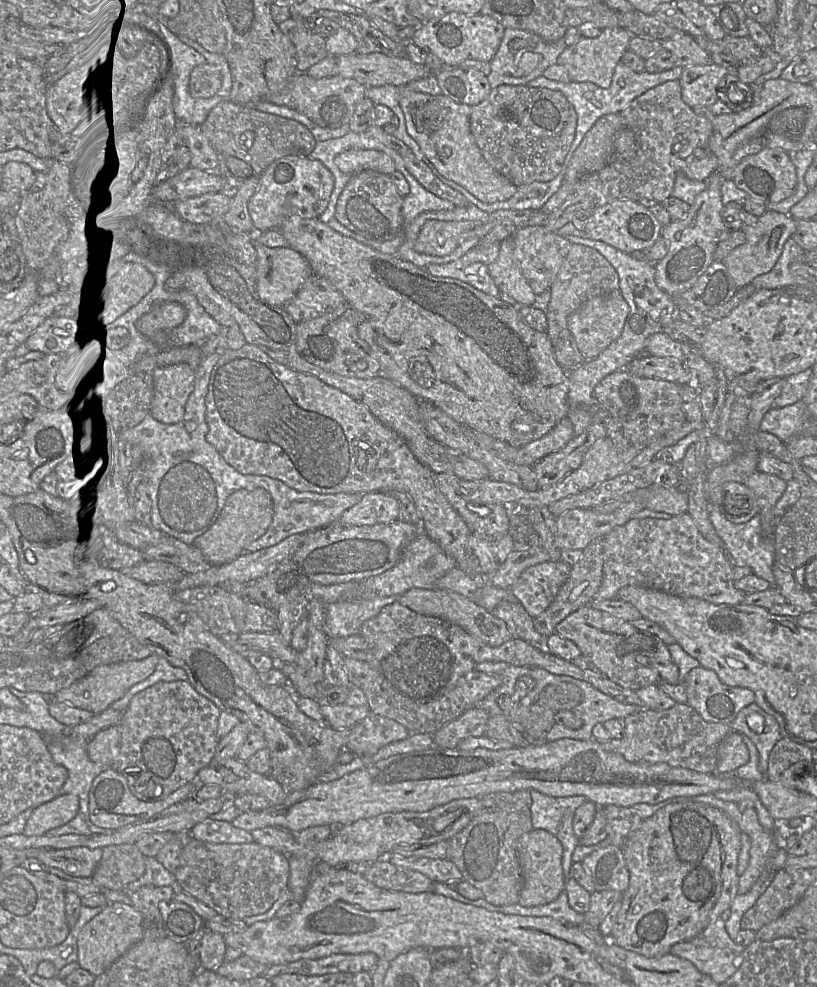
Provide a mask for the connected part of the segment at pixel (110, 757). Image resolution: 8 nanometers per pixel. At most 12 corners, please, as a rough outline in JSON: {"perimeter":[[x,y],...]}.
{"perimeter":[[120,725],[88,740],[91,761],[109,768],[118,755]]}

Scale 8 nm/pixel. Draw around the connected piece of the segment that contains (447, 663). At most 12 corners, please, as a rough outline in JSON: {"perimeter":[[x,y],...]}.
{"perimeter":[[398,602],[345,657],[370,713],[434,734],[501,684],[538,667],[645,709],[634,690],[521,639],[491,647]]}

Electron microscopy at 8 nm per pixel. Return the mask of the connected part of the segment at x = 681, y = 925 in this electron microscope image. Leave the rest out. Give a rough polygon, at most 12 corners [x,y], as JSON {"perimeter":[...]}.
{"perimeter":[[690,799],[621,848],[609,940],[648,958],[738,893],[742,831]]}

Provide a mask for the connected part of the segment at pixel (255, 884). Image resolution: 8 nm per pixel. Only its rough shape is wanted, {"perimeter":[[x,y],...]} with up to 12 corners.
{"perimeter":[[193,838],[174,877],[218,915],[268,911],[288,856]]}

